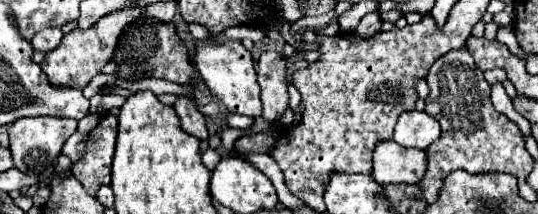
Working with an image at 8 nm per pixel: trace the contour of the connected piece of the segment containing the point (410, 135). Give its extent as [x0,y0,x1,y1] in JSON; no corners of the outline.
[396,112,440,150]

